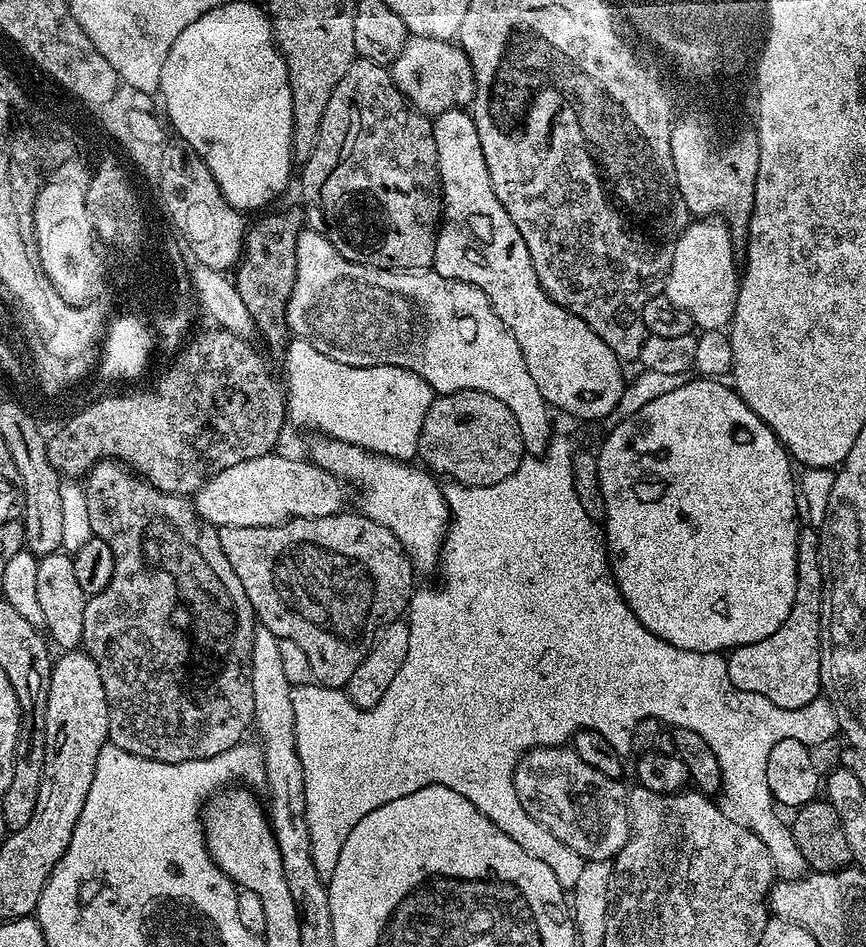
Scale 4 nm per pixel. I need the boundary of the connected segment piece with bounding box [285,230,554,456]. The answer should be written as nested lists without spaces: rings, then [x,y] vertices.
[[[304,230],[297,238],[297,277],[294,278],[293,292],[288,298],[285,307],[285,318],[287,320],[287,331],[297,340],[310,342],[314,350],[326,354],[326,358],[334,358],[334,362],[342,362],[346,366],[355,368],[369,368],[379,364],[389,364],[399,368],[408,368],[418,378],[422,378],[432,388],[433,393],[445,396],[454,394],[458,390],[478,390],[498,398],[498,402],[503,402],[510,409],[510,414],[514,414],[514,422],[518,422],[518,430],[522,434],[524,450],[530,456],[543,456],[548,448],[549,442],[554,438],[552,432],[552,416],[550,406],[546,398],[542,398],[538,391],[538,385],[534,383],[534,378],[530,370],[526,370],[526,358],[522,358],[522,350],[518,342],[514,342],[514,334],[498,318],[498,314],[493,310],[492,303],[474,286],[470,286],[461,280],[447,280],[442,278],[434,270],[393,270],[390,268],[372,268],[368,264],[350,262],[350,258],[342,258],[338,250],[334,250],[332,243],[327,240],[321,232]]]

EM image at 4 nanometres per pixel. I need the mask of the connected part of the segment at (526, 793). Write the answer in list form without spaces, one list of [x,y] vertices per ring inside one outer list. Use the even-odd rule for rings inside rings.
[[[571,747],[531,748],[521,756],[514,774],[516,793],[522,806],[542,822],[584,861],[615,861],[628,841],[629,789],[614,778],[599,773]]]

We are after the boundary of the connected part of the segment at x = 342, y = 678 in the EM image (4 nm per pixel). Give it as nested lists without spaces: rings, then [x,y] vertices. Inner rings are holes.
[[[345,510],[338,516],[327,516],[317,520],[287,520],[285,524],[262,526],[261,528],[258,526],[226,526],[219,529],[222,550],[226,554],[230,566],[234,566],[234,574],[238,574],[238,578],[242,582],[242,586],[246,590],[246,598],[250,598],[250,606],[256,611],[259,627],[270,630],[281,641],[295,642],[306,654],[306,658],[310,658],[313,681],[328,688],[343,689],[348,685],[350,678],[354,678],[354,670],[358,670],[358,666],[362,666],[362,662],[368,657],[372,645],[375,644],[376,637],[380,635],[382,629],[405,615],[414,591],[414,583],[412,584],[414,569],[408,549],[404,548],[402,542],[398,542],[396,535],[386,526],[374,522],[369,516],[363,514],[351,516],[350,512]],[[372,600],[374,600],[374,612],[370,610]],[[368,610],[370,610],[370,620],[364,620]]]

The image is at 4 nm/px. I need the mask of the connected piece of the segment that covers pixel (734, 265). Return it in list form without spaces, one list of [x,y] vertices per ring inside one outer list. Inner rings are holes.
[[[700,218],[689,223],[674,246],[674,258],[670,262],[670,274],[664,284],[663,295],[668,296],[670,302],[674,302],[674,306],[686,310],[697,329],[705,328],[708,332],[716,332],[719,328],[727,329],[731,325],[738,287],[738,256],[736,260],[732,243],[734,237],[727,223],[716,218]]]

